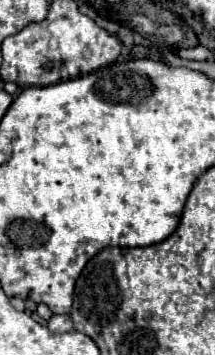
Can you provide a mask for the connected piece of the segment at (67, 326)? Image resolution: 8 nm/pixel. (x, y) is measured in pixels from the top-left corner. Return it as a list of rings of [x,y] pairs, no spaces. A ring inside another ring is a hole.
[[[52,315],[48,321],[48,329],[50,331],[72,331],[72,319],[68,315]]]

